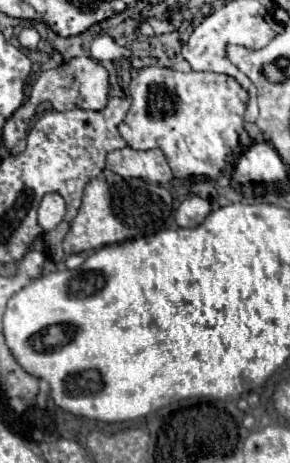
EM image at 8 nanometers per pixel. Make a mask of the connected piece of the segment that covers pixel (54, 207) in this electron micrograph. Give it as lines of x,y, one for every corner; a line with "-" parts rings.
48,193
38,209
38,223
44,231
52,231
62,219
64,219
66,207
64,207
64,199
58,193

